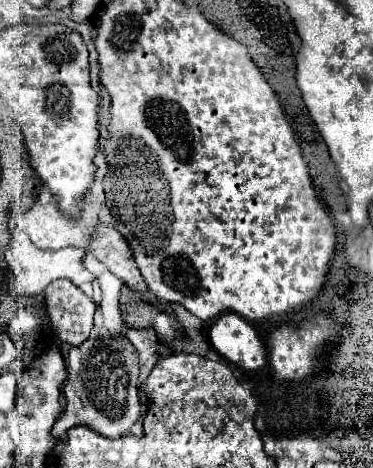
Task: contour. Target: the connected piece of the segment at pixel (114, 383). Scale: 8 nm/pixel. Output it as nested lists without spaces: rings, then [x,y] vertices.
[[[122,336],[88,338],[80,346],[60,344],[68,378],[64,386],[66,410],[56,420],[54,436],[66,438],[66,432],[74,426],[90,426],[106,438],[120,438],[130,432],[130,426],[140,414],[138,404],[138,360],[136,348]]]

